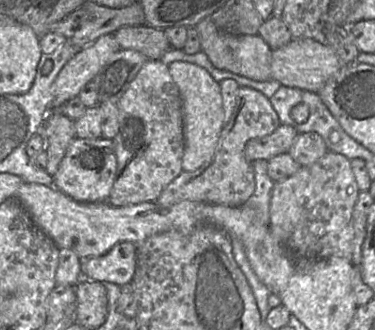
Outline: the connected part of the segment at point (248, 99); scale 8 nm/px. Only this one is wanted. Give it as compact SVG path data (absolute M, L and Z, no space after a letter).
M240 86L236 93L236 106L227 123L224 124L219 140L216 145L212 160L205 166L196 171L182 171L154 201L162 208L170 207L181 201L200 201L211 204L226 206L243 205L255 191L254 168L244 154L247 142L254 138L261 138L273 133L281 125L278 115L274 110L269 98L263 93L250 87Z

